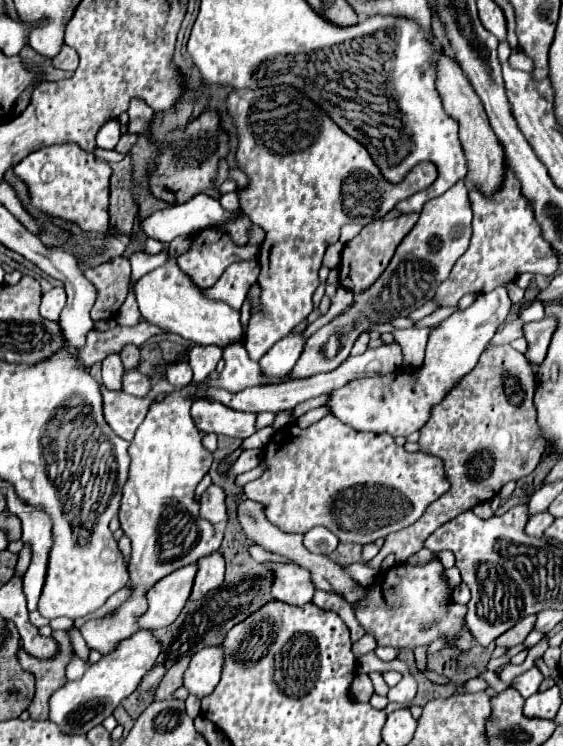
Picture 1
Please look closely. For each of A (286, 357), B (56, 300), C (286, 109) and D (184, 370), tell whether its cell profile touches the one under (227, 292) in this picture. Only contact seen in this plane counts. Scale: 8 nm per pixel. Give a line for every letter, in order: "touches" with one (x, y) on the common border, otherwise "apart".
A: apart
B: apart
C: touches (259, 270)
D: apart

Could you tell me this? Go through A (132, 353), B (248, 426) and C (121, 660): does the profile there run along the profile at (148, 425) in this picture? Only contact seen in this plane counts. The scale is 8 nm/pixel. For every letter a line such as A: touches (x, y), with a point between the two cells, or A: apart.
A: apart
B: touches (191, 415)
C: touches (121, 642)

